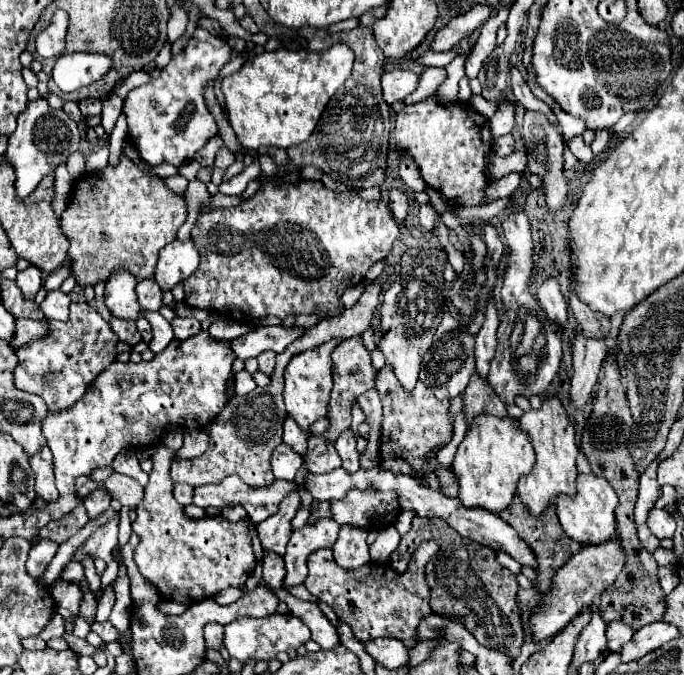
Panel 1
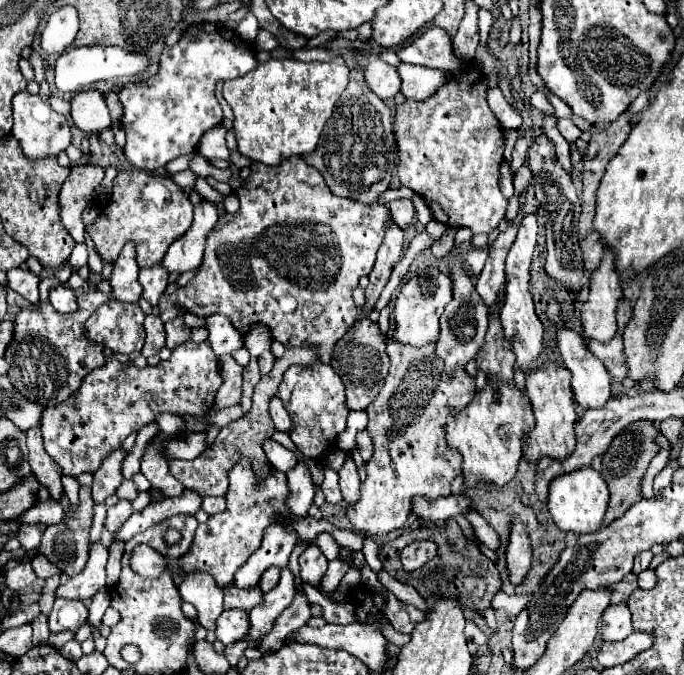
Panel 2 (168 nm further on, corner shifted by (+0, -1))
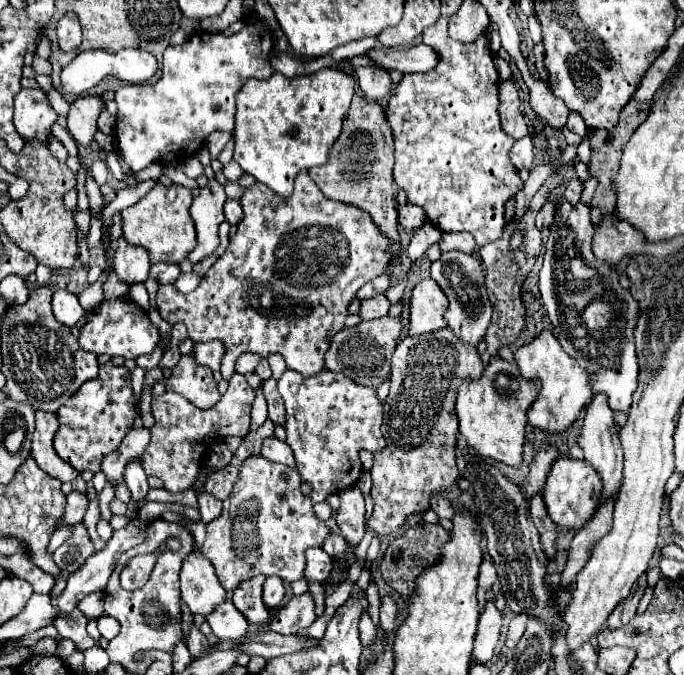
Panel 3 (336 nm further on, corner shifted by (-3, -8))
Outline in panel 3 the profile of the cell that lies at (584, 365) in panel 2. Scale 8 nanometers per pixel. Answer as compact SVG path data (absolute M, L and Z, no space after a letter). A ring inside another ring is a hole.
M594 395L592 403L586 407L584 427L578 437L578 445L584 451L584 459L598 471L602 479L602 495L600 503L606 503L608 499L616 499L616 491L620 487L622 479L622 453L620 453L620 439L618 439L618 427L612 421L612 409L608 409L608 403L604 397Z

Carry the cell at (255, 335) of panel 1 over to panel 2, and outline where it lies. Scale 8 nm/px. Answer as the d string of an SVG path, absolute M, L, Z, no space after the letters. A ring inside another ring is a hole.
M211 314L207 316L207 330L209 330L209 342L217 356L233 354L243 348L243 334L229 322L223 314Z

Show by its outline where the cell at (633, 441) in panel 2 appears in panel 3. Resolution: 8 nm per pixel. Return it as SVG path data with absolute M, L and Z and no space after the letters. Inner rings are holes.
M608 501L608 505L602 505L596 515L592 517L592 521L572 539L570 551L568 551L568 563L566 569L562 571L562 583L560 589L570 591L572 585L576 583L576 575L578 571L586 565L592 545L596 541L600 541L600 537L604 537L604 533L608 533L608 525L612 525L612 505L614 501Z

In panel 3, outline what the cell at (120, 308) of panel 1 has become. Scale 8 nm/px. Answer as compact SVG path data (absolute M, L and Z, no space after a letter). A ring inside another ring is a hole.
M120 237L118 249L114 253L114 273L130 285L144 283L148 279L148 269L150 269L148 249L130 245L124 237Z

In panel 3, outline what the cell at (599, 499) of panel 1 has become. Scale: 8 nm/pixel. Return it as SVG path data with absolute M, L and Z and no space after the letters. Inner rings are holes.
M558 457L548 473L542 497L550 519L558 527L566 525L570 529L582 529L592 519L600 505L600 475L596 473L596 469L592 469L592 465L588 465L588 461Z

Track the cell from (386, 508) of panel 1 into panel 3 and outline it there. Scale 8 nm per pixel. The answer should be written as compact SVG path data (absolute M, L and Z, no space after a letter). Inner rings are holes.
M450 327L424 333L424 335L412 335L402 339L396 345L396 351L392 355L392 371L390 371L392 385L384 403L384 425L382 425L382 433L388 441L388 449L374 455L374 465L370 469L374 513L368 519L368 529L372 533L390 535L398 531L410 515L424 513L430 509L432 495L442 493L458 479L458 467L454 457L456 433L458 433L458 417L454 411L456 393L462 381L476 379L480 377L482 371L484 365L476 347L470 347L462 339L458 339Z

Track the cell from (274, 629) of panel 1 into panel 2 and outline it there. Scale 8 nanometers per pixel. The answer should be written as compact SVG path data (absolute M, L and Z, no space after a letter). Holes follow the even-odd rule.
M227 610L217 618L215 636L225 646L231 646L235 642L245 640L249 636L249 630L251 630L249 614L241 612L241 610Z

